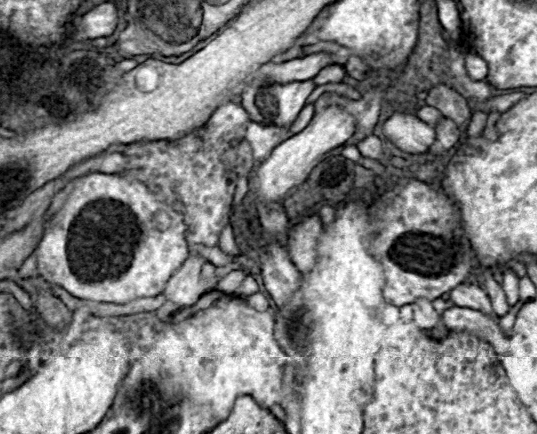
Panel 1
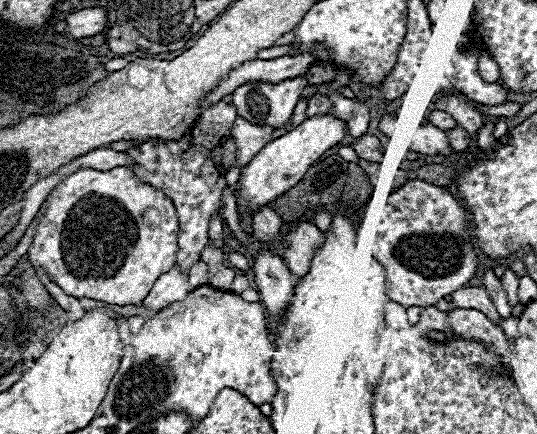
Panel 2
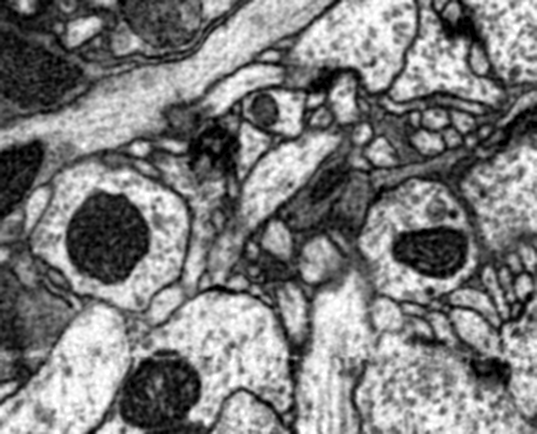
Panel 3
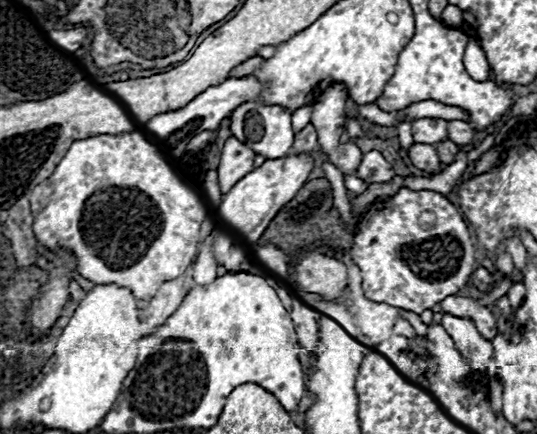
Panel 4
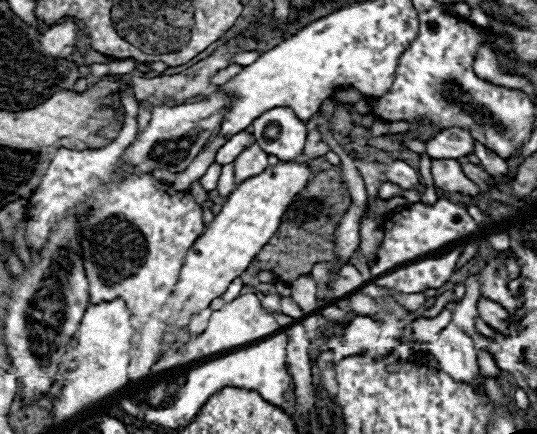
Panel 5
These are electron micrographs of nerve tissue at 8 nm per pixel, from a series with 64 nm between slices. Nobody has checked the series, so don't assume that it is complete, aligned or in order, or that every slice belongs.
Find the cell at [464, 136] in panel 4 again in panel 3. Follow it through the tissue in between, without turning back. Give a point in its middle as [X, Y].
[465, 123]

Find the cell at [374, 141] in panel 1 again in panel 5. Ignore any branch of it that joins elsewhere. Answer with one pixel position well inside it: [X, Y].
[404, 175]

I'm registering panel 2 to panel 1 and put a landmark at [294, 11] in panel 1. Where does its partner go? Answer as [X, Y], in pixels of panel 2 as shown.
[284, 8]

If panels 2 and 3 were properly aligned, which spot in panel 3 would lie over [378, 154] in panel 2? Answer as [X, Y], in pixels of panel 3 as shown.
[384, 156]

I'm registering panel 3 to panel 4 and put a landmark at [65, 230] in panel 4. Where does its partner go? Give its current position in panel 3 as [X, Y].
[57, 239]

